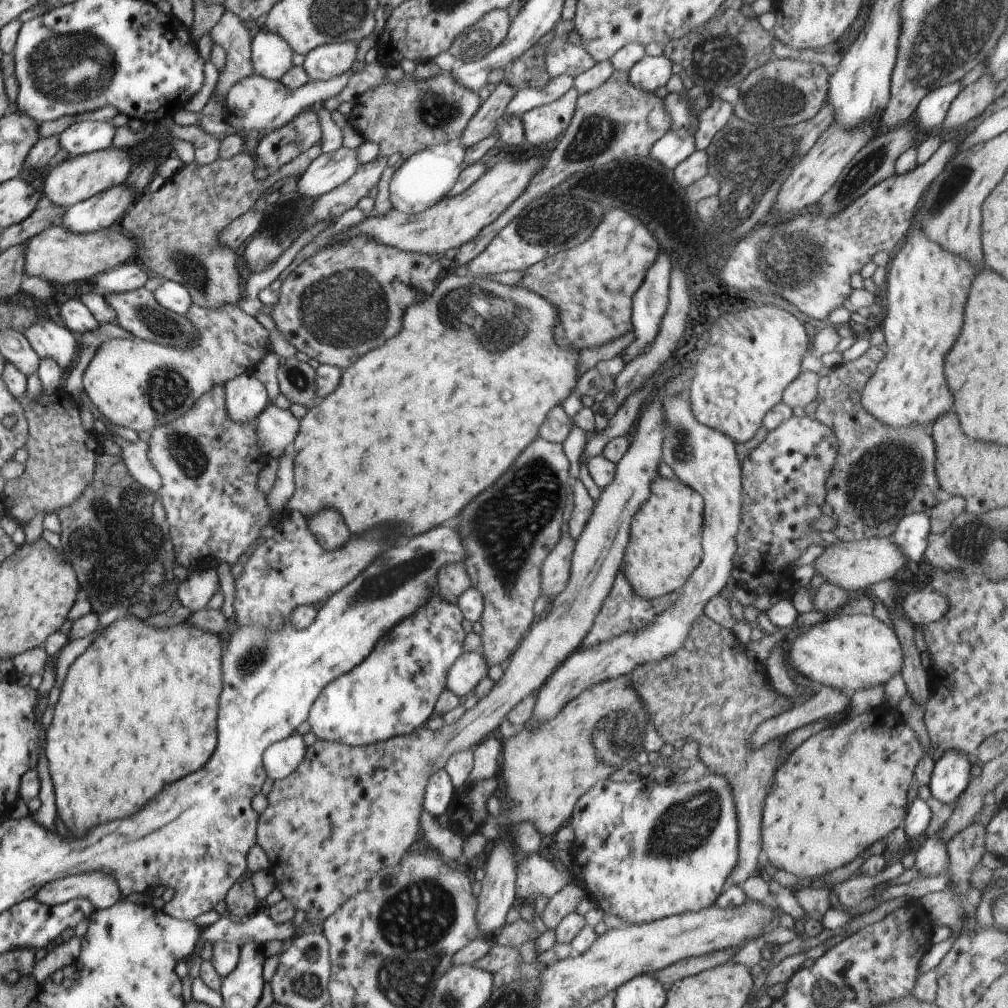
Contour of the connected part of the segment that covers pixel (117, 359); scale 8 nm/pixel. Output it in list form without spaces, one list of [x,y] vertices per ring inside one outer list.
[[[192,303],[185,314],[197,331],[195,343],[184,348],[160,344],[151,340],[133,337],[105,340],[85,367],[83,382],[80,384],[90,400],[104,414],[104,420],[140,432],[150,431],[157,426],[168,424],[190,410],[195,402],[212,387],[227,383],[241,374],[253,373],[256,366],[268,355],[271,338],[269,330],[258,322],[255,316],[245,313],[237,304],[230,303],[207,309]]]

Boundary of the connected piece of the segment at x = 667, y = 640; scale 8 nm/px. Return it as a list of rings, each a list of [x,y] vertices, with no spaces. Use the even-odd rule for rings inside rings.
[[[678,393],[668,397],[663,402],[665,416],[665,437],[662,447],[662,460],[672,468],[675,476],[684,484],[694,488],[700,496],[703,496],[704,506],[704,530],[702,534],[703,557],[696,570],[690,575],[686,584],[680,590],[678,600],[662,614],[655,618],[652,625],[636,631],[635,633],[624,633],[599,645],[584,649],[582,647],[574,651],[564,662],[561,662],[556,670],[548,677],[548,680],[536,692],[537,699],[531,714],[527,720],[528,727],[541,727],[548,721],[556,718],[557,714],[583,690],[588,689],[597,682],[604,679],[616,678],[632,672],[638,665],[644,665],[650,661],[660,661],[668,654],[676,652],[687,639],[691,624],[704,613],[706,603],[726,586],[726,580],[730,578],[734,553],[737,549],[736,535],[739,531],[742,506],[742,481],[739,454],[736,452],[735,442],[724,431],[713,429],[696,420],[691,409],[691,398],[688,394]]]

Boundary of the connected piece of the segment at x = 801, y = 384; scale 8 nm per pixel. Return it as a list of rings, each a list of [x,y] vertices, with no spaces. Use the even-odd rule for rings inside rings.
[[[803,370],[788,386],[785,386],[782,402],[791,408],[806,407],[820,394],[821,379],[818,373]]]

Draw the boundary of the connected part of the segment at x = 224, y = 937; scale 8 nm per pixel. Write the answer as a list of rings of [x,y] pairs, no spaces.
[[[254,912],[244,922],[220,918],[211,927],[203,928],[203,930],[209,935],[212,944],[230,941],[240,948],[248,941],[254,941],[259,946],[263,946],[270,940],[290,940],[296,928],[292,919],[277,923],[267,912]]]

